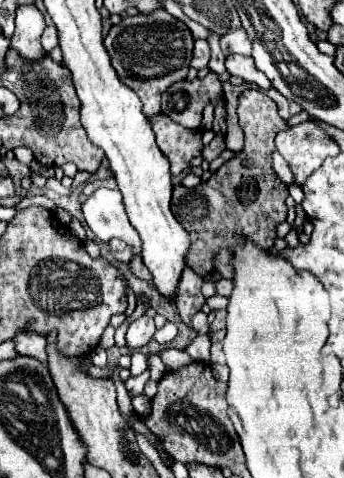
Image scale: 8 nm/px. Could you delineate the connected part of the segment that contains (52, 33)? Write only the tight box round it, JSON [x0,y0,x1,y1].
[42,26,58,52]

